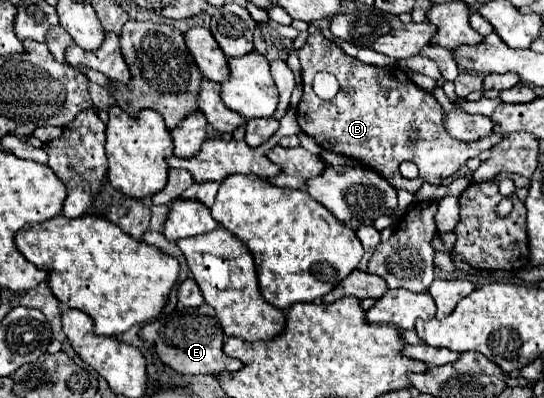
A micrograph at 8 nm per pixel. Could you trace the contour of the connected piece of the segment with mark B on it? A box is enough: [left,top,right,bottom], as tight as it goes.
[298,33,502,193]

